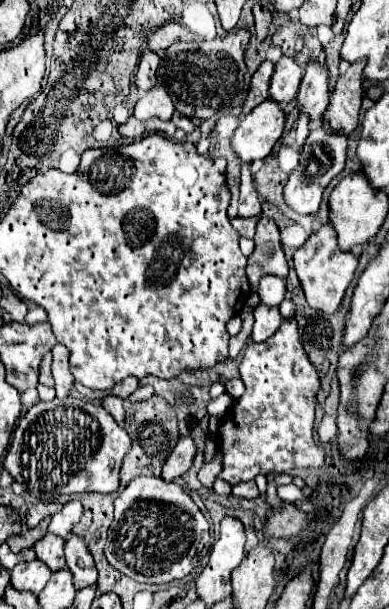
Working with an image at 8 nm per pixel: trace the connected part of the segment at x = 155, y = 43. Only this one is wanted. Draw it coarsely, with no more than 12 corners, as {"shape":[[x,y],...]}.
{"shape":[[167,23],[147,37],[151,51],[165,51],[175,41],[195,35],[177,23]]}

